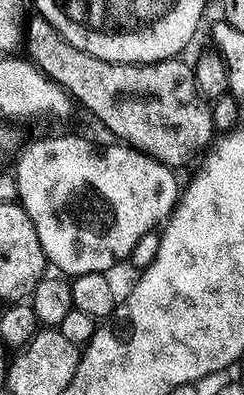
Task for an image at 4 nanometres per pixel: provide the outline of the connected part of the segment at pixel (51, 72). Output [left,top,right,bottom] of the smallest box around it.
[24,17,216,167]

